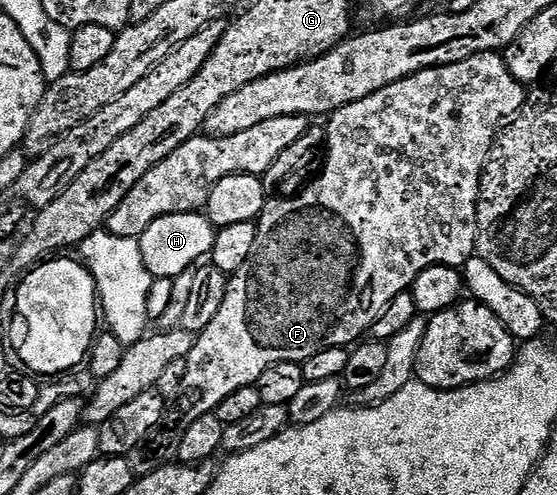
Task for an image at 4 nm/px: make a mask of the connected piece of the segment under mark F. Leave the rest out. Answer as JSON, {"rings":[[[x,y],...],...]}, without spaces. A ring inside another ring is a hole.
{"rings":[[[494,51],[492,53],[471,55],[471,59],[463,59],[463,63],[451,63],[443,67],[424,69],[415,75],[411,75],[407,79],[399,79],[399,83],[391,83],[391,87],[383,87],[383,91],[375,91],[375,95],[367,95],[367,99],[359,99],[359,103],[351,103],[347,107],[338,109],[336,113],[332,114],[332,116],[328,118],[329,125],[327,124],[327,150],[329,149],[329,158],[325,161],[325,170],[322,171],[321,177],[315,178],[298,197],[289,197],[286,201],[273,201],[277,199],[266,200],[265,210],[261,212],[261,216],[257,221],[255,247],[251,251],[247,263],[243,263],[243,267],[239,267],[239,271],[229,277],[229,286],[227,287],[227,295],[223,299],[223,307],[219,307],[219,312],[216,313],[215,319],[211,319],[211,323],[207,323],[207,327],[203,332],[196,334],[189,356],[185,358],[187,361],[187,375],[186,378],[183,379],[181,390],[178,391],[172,404],[166,408],[163,419],[159,423],[159,427],[155,427],[155,431],[151,431],[151,435],[147,435],[147,439],[143,439],[143,443],[139,443],[139,447],[135,447],[135,451],[131,451],[128,455],[134,474],[136,474],[137,477],[145,477],[151,471],[155,471],[159,467],[176,462],[177,448],[179,447],[179,443],[183,443],[183,434],[186,433],[187,427],[191,427],[191,423],[195,423],[195,419],[199,419],[199,415],[207,415],[208,413],[216,411],[219,407],[219,403],[223,403],[223,399],[227,399],[227,395],[232,395],[235,391],[239,391],[239,387],[256,385],[259,375],[263,375],[263,371],[267,371],[269,365],[283,363],[284,361],[304,363],[307,359],[311,359],[311,355],[319,355],[319,351],[327,351],[327,347],[349,347],[354,343],[360,342],[362,338],[370,332],[370,329],[374,323],[380,319],[380,316],[387,311],[388,305],[392,303],[395,297],[400,293],[409,291],[413,287],[413,281],[425,268],[435,267],[436,265],[464,266],[465,262],[477,252],[477,197],[481,193],[481,176],[485,174],[485,166],[489,164],[489,152],[493,150],[493,142],[497,140],[499,130],[506,122],[520,113],[526,100],[526,86],[513,78],[511,71],[507,67],[504,56],[502,56],[500,52]]]}

